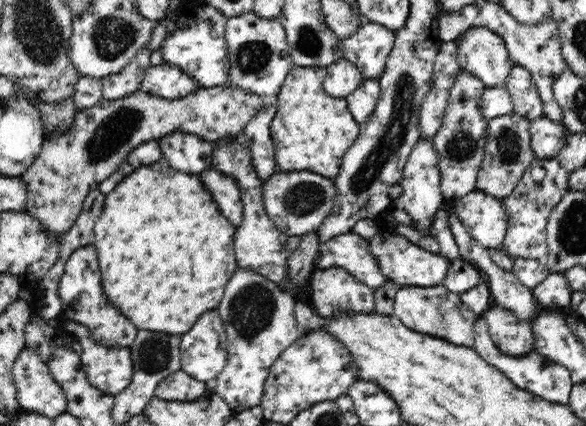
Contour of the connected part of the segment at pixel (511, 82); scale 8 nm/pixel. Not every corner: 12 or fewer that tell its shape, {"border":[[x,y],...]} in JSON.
{"border":[[514,65],[505,88],[513,113],[531,123],[544,116],[531,74]]}

